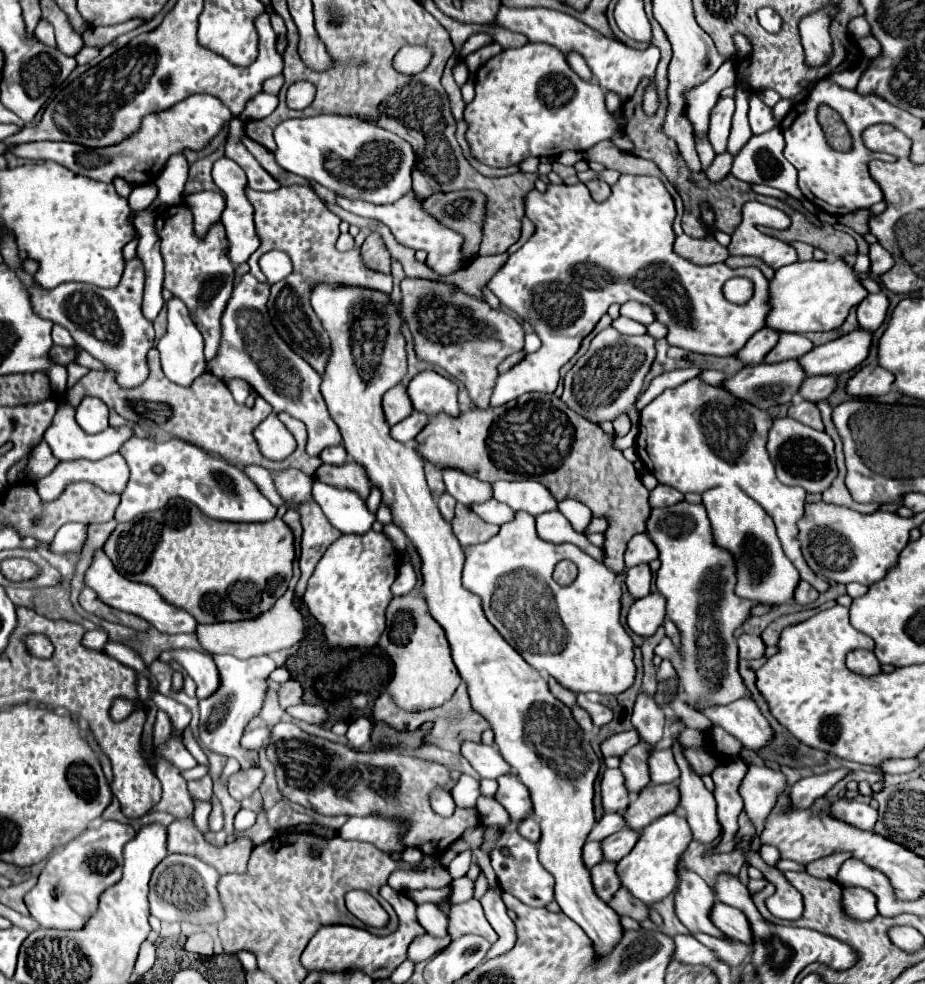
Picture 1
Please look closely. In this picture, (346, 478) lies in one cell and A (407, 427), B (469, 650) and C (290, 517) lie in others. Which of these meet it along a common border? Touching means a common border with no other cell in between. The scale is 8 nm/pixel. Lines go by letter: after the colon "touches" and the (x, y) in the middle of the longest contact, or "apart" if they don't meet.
A: apart
B: touches (364, 469)
C: apart

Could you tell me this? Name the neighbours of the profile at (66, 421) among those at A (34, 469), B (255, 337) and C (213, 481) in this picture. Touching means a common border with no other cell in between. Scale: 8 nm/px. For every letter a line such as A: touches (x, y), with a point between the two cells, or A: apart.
A: touches (51, 449)
B: apart
C: touches (124, 442)

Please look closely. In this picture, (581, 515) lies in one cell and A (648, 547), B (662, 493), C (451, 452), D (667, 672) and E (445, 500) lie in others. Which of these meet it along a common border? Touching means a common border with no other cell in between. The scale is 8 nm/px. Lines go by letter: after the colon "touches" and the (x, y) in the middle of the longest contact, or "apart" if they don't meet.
A: apart
B: apart
C: touches (581, 502)
D: apart
E: apart

